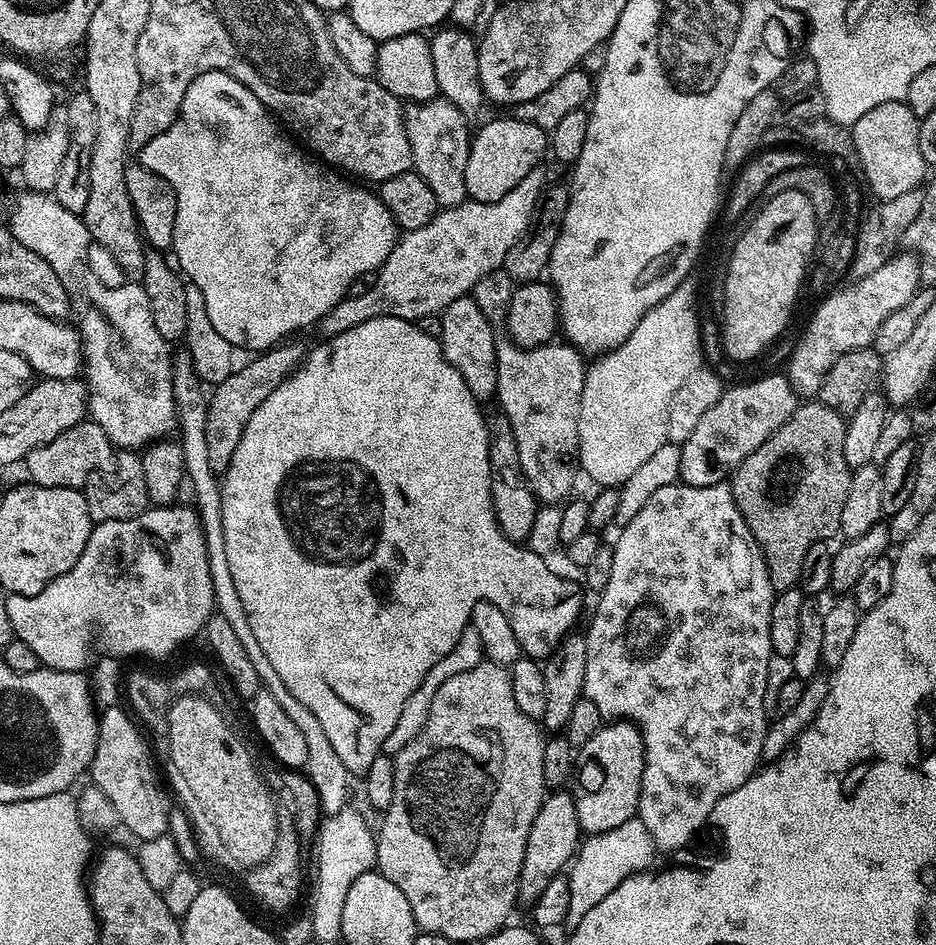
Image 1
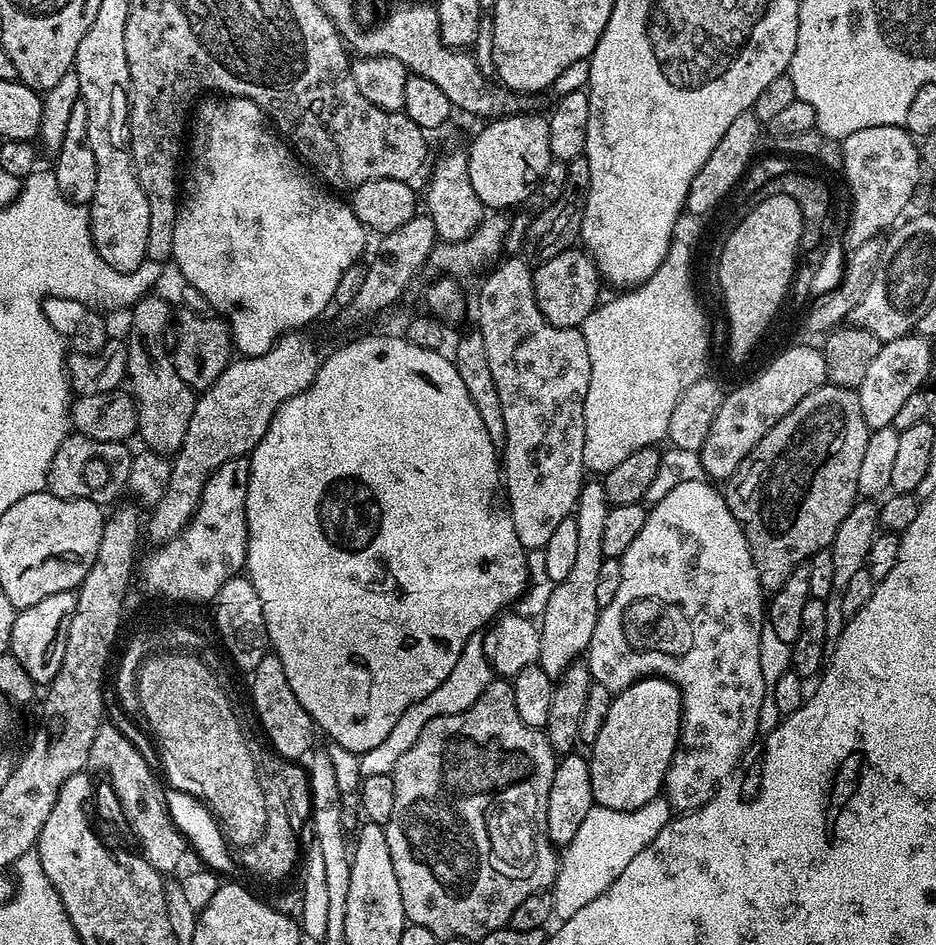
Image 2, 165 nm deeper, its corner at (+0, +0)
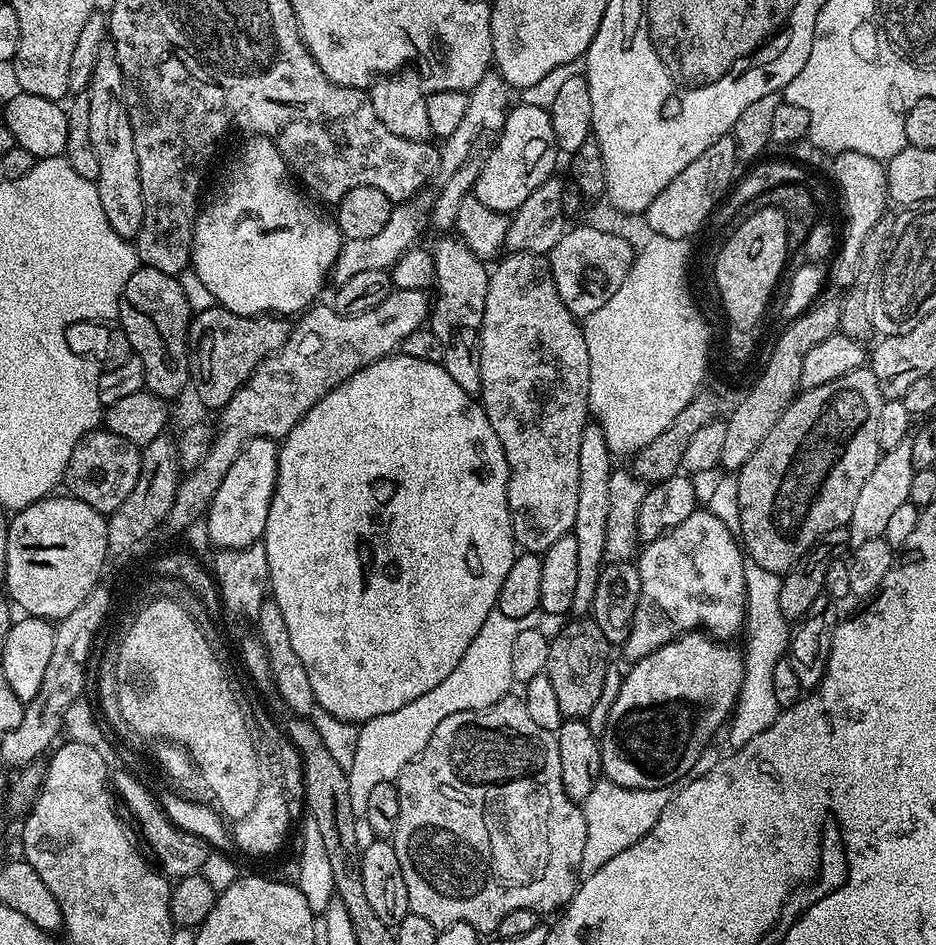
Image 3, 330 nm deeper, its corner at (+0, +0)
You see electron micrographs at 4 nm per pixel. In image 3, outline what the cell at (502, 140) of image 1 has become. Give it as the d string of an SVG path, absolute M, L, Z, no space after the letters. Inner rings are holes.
M523 102L517 103L509 111L504 127L495 137L496 145L488 152L488 157L483 157L478 174L478 182L474 195L482 206L490 206L490 210L511 214L515 212L542 182L549 180L557 171L556 156L558 149L552 119L548 109L530 106Z

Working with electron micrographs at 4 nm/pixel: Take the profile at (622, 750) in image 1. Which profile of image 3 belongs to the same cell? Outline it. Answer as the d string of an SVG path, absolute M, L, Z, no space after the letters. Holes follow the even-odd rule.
M699 630L688 632L684 636L679 636L677 640L671 640L666 646L646 654L642 659L635 661L629 667L632 669L627 669L624 672L622 690L618 690L618 698L614 698L614 706L610 706L610 718L606 718L606 730L604 735L599 737L600 770L603 779L614 782L618 786L626 786L634 790L654 790L662 786L670 786L671 784L679 785L687 777L690 766L694 766L694 762L698 762L698 758L705 748L713 743L712 735L720 727L720 731L725 727L726 721L732 715L733 708L736 707L736 699L740 693L742 678L744 677L744 658L739 647L728 647L732 646L716 641L713 637Z

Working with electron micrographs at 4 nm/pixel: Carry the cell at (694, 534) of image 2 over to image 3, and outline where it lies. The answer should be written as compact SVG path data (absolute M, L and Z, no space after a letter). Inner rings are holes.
M707 510L694 511L678 526L664 532L656 540L645 543L636 564L640 579L638 606L634 610L630 634L622 645L628 662L640 660L688 632L699 630L720 642L731 641L731 636L739 637L746 614L745 563L746 554L737 533L728 528L722 518Z

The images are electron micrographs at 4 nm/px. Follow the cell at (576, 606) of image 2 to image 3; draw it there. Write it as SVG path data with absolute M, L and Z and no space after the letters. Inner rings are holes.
M599 423L584 425L578 449L578 511L570 535L578 542L578 583L574 585L572 612L588 614L592 611L594 590L598 590L598 574L606 557L606 518L610 515L610 478L614 471L614 454L606 446L604 430Z

